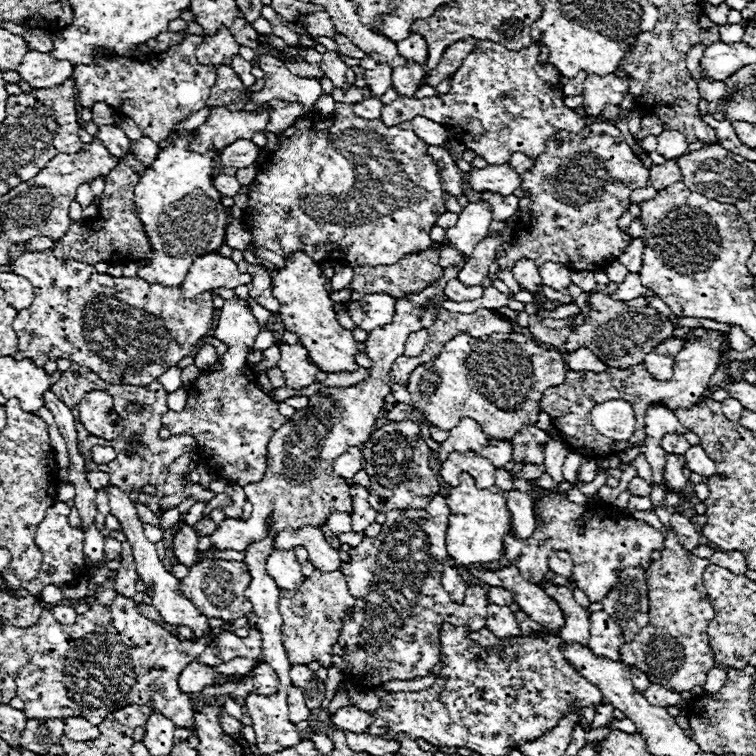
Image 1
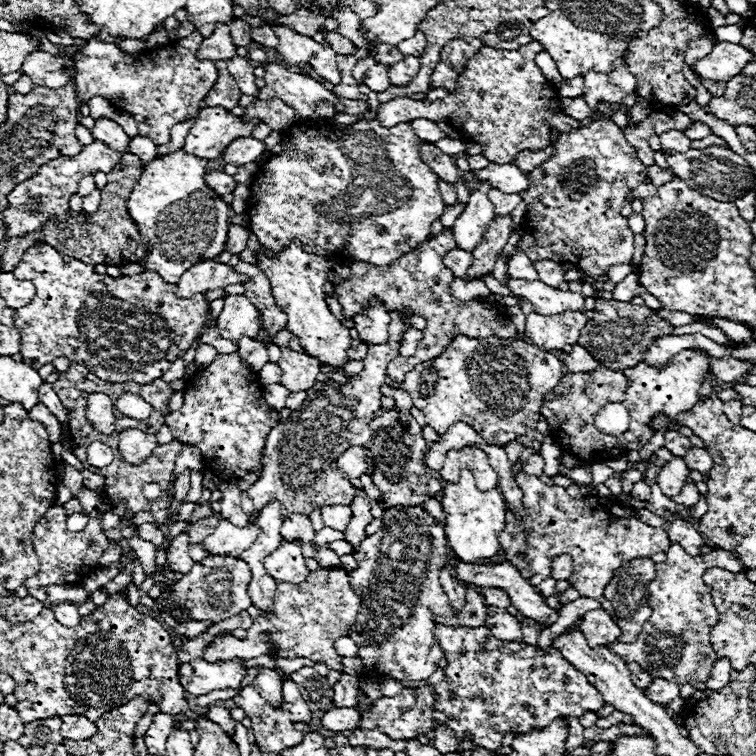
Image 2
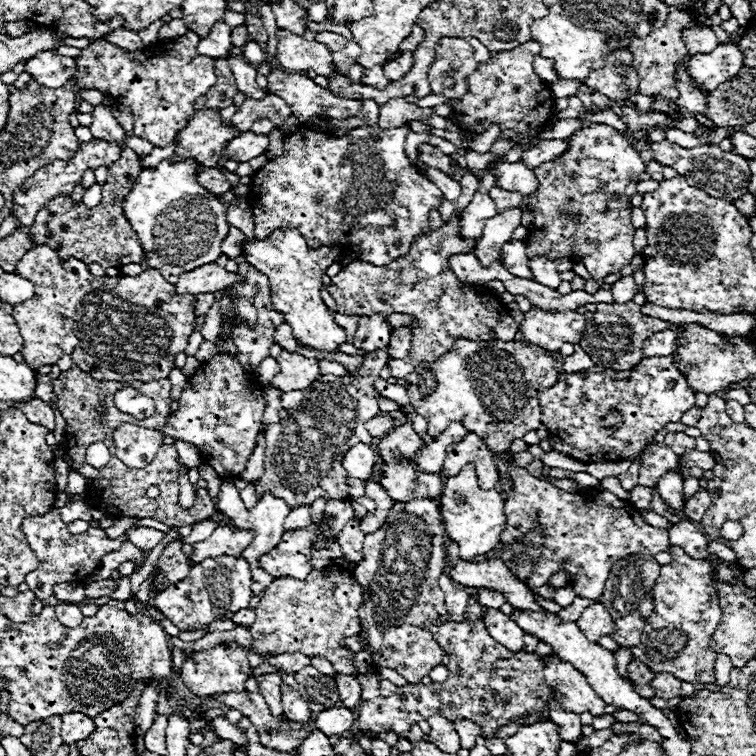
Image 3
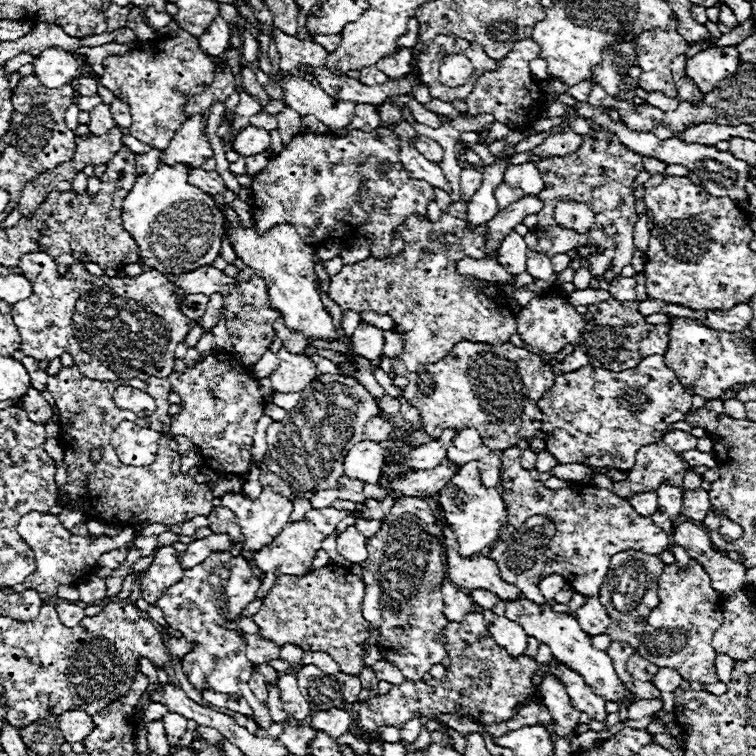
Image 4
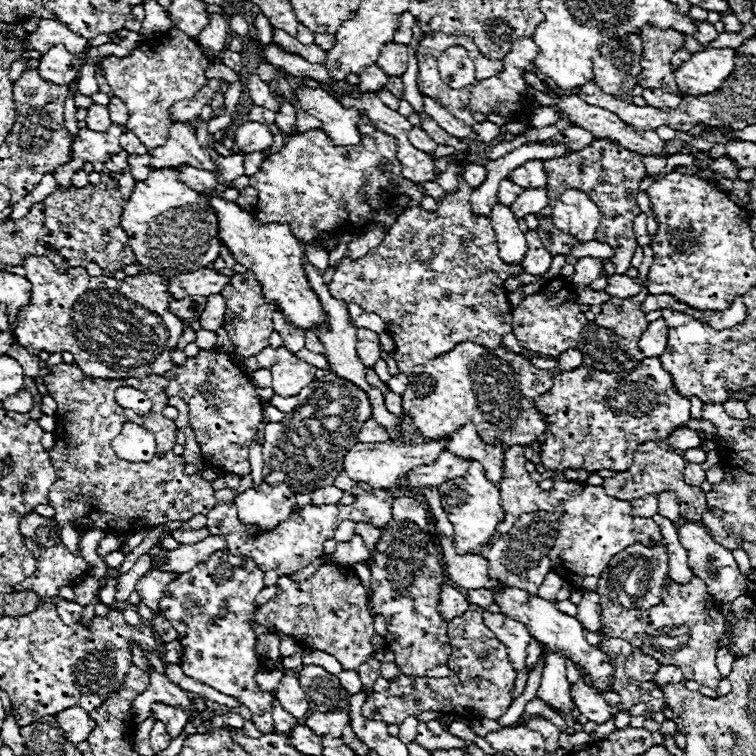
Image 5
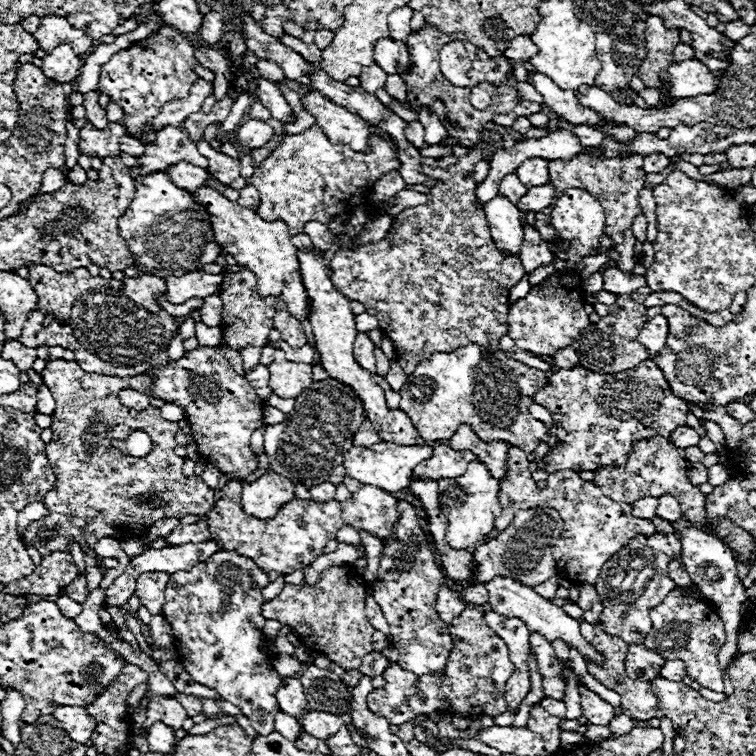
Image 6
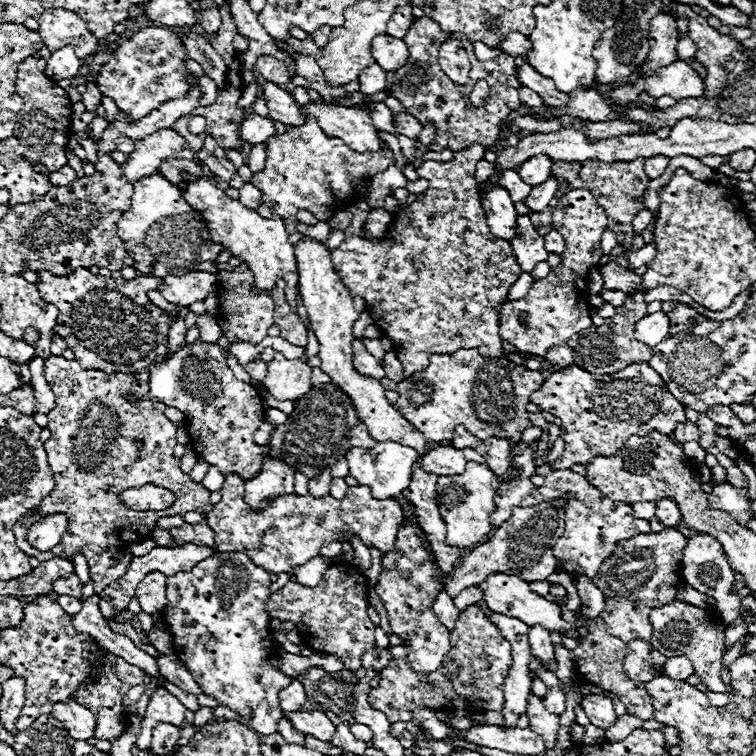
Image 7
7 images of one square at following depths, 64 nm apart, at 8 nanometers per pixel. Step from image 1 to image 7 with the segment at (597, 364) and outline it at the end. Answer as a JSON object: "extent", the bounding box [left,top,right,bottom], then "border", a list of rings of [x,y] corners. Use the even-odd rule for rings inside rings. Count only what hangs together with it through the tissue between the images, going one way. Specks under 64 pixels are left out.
{"extent":[544,346,574,368],"border":[[[556,346],[556,348],[550,348],[544,358],[550,362],[550,364],[556,364],[560,368],[566,368],[570,364],[574,364],[574,356],[570,354],[570,348],[568,346]]]}

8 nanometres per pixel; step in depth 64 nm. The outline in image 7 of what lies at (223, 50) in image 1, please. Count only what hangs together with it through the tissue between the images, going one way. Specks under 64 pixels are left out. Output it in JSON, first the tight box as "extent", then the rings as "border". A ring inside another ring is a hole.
{"extent":[198,6,222,36],"border":[[[214,6],[204,8],[204,10],[200,12],[200,20],[198,20],[198,24],[204,28],[204,32],[206,32],[208,36],[214,36],[214,34],[218,32],[220,24],[222,24],[222,16],[220,16],[218,8],[214,8]]]}

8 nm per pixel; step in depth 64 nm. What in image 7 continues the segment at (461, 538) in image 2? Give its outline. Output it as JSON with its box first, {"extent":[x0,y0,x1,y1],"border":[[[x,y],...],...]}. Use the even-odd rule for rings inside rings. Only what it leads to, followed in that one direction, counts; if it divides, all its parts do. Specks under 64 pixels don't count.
{"extent":[438,462,504,548],"border":[[[468,462],[464,474],[438,476],[438,508],[446,522],[446,544],[456,548],[468,548],[470,544],[484,542],[492,532],[490,512],[494,510],[494,490],[504,481],[498,478],[488,466]]]}

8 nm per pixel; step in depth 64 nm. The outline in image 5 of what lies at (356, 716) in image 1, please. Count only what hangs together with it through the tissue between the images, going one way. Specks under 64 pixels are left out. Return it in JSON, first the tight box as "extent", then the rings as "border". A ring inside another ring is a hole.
{"extent":[304,712,350,736],"border":[[[314,712],[304,722],[316,736],[340,736],[342,730],[350,724],[346,712]]]}

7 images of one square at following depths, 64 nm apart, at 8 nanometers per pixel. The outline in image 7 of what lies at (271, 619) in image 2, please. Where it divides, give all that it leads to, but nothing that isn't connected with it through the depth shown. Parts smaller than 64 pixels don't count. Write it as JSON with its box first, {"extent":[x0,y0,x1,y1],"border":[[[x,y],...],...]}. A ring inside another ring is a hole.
{"extent":[268,562,374,670],"border":[[[336,562],[326,568],[318,586],[308,588],[298,582],[288,582],[274,592],[268,600],[268,612],[272,618],[294,622],[302,642],[324,654],[334,654],[344,660],[346,670],[358,670],[360,658],[374,642],[374,624],[368,614],[368,578],[350,562]]]}

